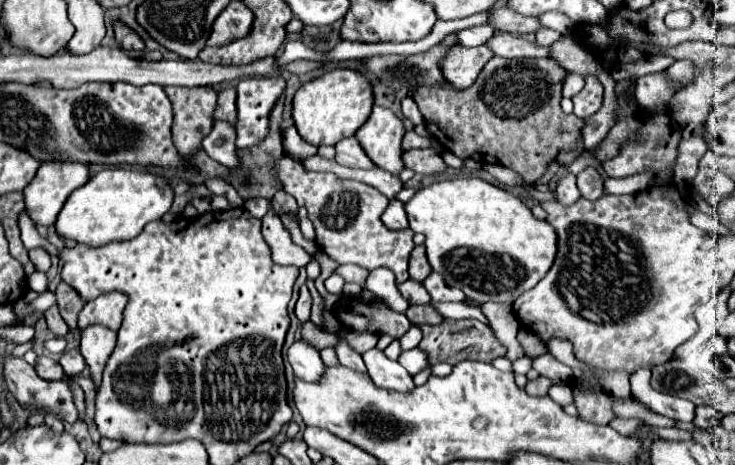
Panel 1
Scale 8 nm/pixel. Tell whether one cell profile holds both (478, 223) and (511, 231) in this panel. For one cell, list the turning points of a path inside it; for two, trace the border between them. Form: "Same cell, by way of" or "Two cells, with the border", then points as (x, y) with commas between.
Same cell, by way of (495, 234)

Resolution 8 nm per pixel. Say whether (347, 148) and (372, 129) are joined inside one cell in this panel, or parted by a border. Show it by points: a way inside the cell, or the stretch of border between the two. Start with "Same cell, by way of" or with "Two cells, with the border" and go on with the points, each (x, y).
Two cells, with the border (355, 136), (360, 147), (374, 162), (375, 167)

